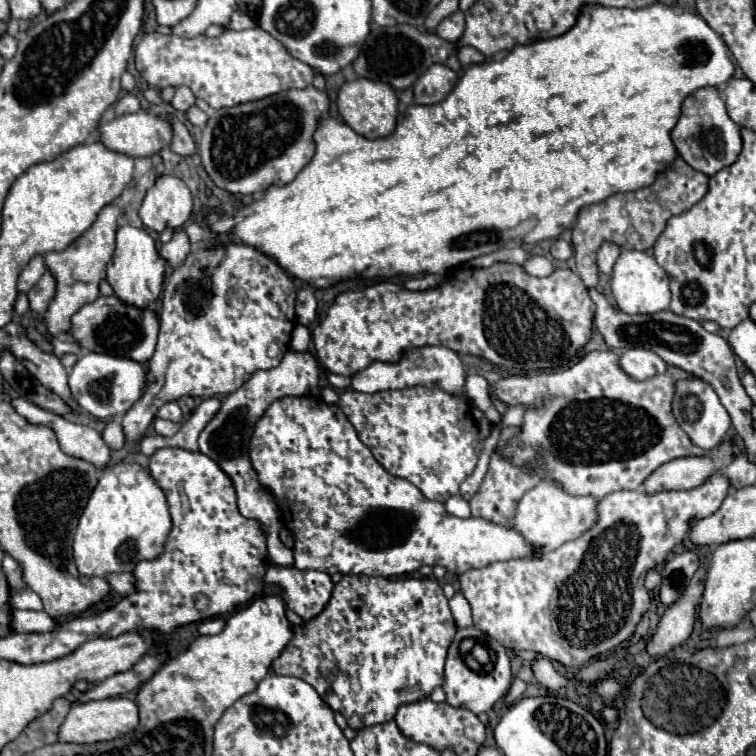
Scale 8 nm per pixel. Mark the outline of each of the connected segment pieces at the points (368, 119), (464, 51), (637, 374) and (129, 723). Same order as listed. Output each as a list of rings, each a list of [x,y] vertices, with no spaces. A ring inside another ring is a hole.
[[[355,79],[347,81],[339,89],[337,107],[343,117],[343,121],[355,129],[359,135],[365,135],[367,139],[385,137],[395,131],[397,121],[397,93],[393,87],[387,87],[387,83],[371,83],[371,79]]]
[[[467,45],[457,47],[457,57],[459,57],[459,61],[471,61],[471,63],[481,63],[485,59],[477,49],[467,47]]]
[[[627,349],[619,355],[619,367],[635,381],[647,381],[653,375],[667,371],[667,363],[647,349]]]
[[[111,697],[101,701],[75,701],[59,727],[61,743],[97,743],[97,741],[113,741],[123,733],[133,731],[139,725],[137,703],[127,697]]]

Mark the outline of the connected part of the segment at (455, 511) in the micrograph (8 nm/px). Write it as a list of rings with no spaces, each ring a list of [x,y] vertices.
[[[453,495],[447,503],[445,503],[447,511],[455,517],[469,517],[469,503],[461,497],[461,495]]]

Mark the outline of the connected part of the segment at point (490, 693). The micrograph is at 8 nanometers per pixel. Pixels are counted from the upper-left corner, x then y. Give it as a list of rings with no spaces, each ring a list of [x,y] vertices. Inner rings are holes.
[[[467,627],[467,629],[457,629],[457,635],[449,647],[449,653],[447,653],[447,663],[445,663],[445,681],[443,681],[443,691],[447,695],[447,703],[453,705],[453,707],[467,707],[471,709],[473,713],[483,713],[483,711],[491,711],[493,705],[507,695],[509,687],[511,687],[511,681],[513,681],[513,673],[511,673],[511,659],[507,655],[507,649],[499,643],[495,643],[495,639],[487,637],[485,633],[481,633],[479,629],[475,627]],[[465,637],[473,637],[477,639],[481,645],[487,647],[489,651],[489,665],[481,667],[481,671],[471,671],[467,665],[465,665],[465,657],[459,653],[459,643],[465,639]]]

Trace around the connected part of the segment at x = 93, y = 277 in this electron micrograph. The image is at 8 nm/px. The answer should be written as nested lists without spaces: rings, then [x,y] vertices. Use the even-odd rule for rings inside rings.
[[[109,203],[101,209],[97,221],[79,237],[75,239],[67,249],[63,251],[49,251],[45,253],[45,263],[53,277],[57,279],[57,295],[51,301],[45,321],[51,335],[69,331],[71,315],[83,307],[85,303],[91,303],[99,297],[99,281],[105,279],[105,267],[113,257],[115,251],[115,233],[117,233],[117,219],[121,217],[121,211],[115,203]]]

